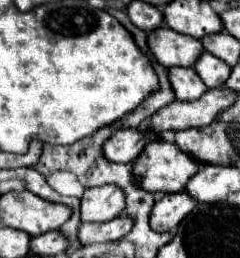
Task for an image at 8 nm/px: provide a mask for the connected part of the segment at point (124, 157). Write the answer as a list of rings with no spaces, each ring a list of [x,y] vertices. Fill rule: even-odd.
[[[119,129],[111,135],[109,141],[103,145],[103,153],[109,161],[115,163],[133,163],[143,147],[151,141],[161,141],[159,133],[147,133],[147,129]]]

